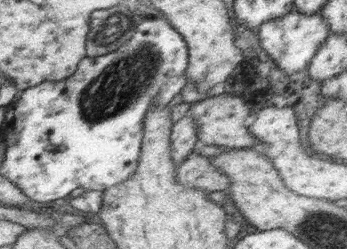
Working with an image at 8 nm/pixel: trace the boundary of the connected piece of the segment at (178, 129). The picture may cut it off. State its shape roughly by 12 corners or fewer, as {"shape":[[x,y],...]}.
{"shape":[[195,120],[172,125],[170,153],[177,167],[199,145]]}

